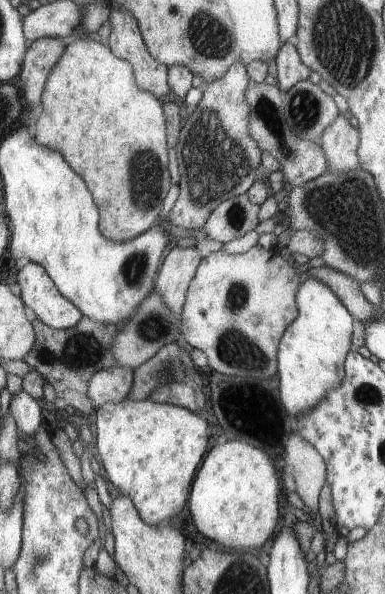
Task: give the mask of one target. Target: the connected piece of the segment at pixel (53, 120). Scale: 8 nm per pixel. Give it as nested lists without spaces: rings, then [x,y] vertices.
[[[96,37],[67,39],[63,54],[49,71],[40,96],[40,113],[35,122],[37,144],[56,150],[71,170],[86,184],[98,208],[98,229],[112,241],[128,241],[159,222],[162,200],[172,182],[167,168],[166,122],[162,99],[135,84],[133,67],[115,58]]]

